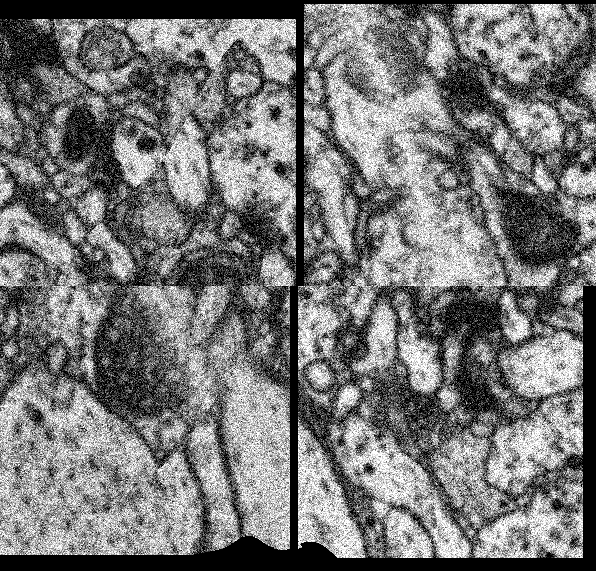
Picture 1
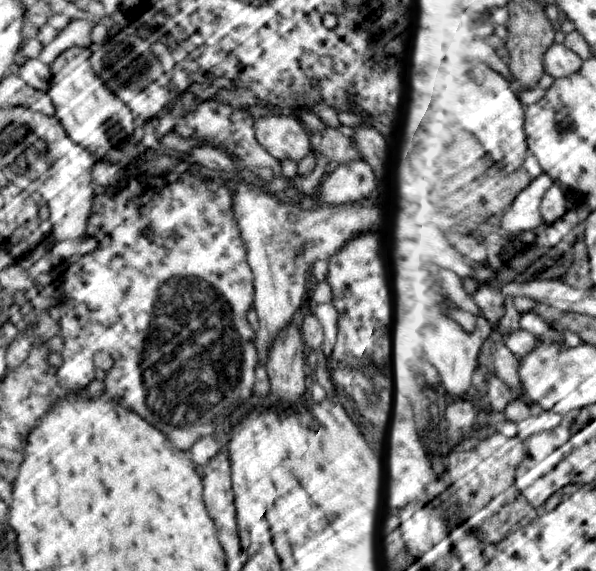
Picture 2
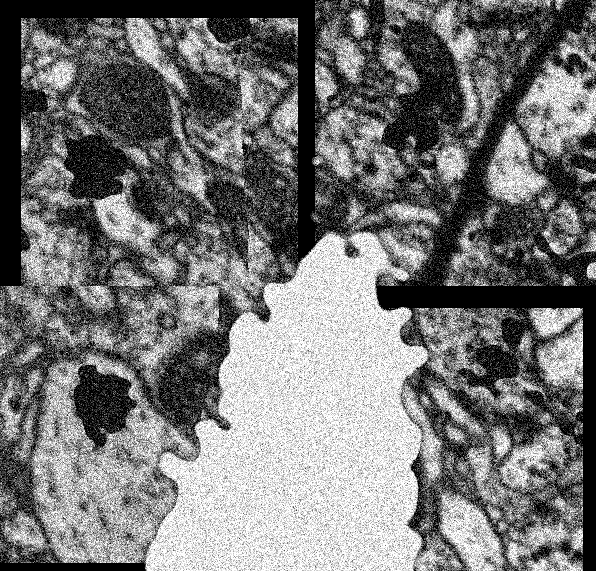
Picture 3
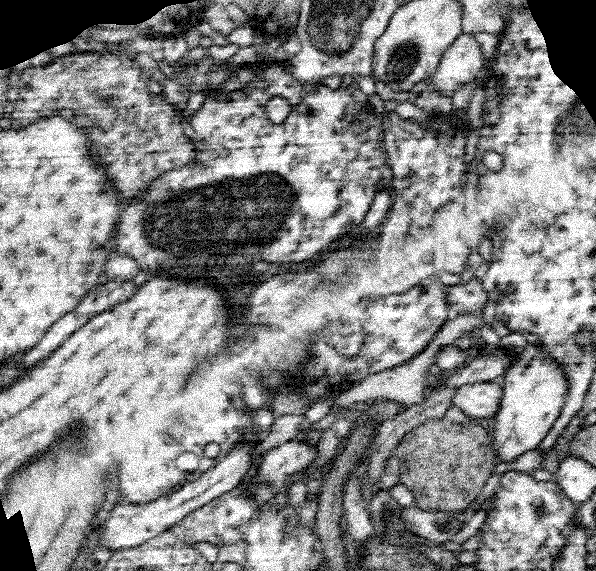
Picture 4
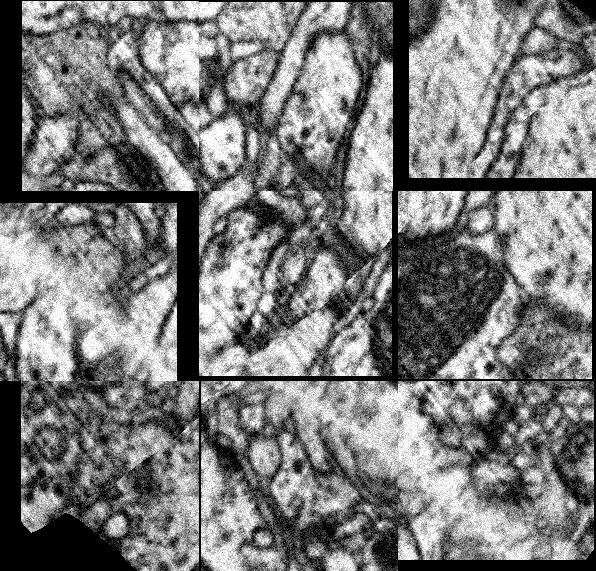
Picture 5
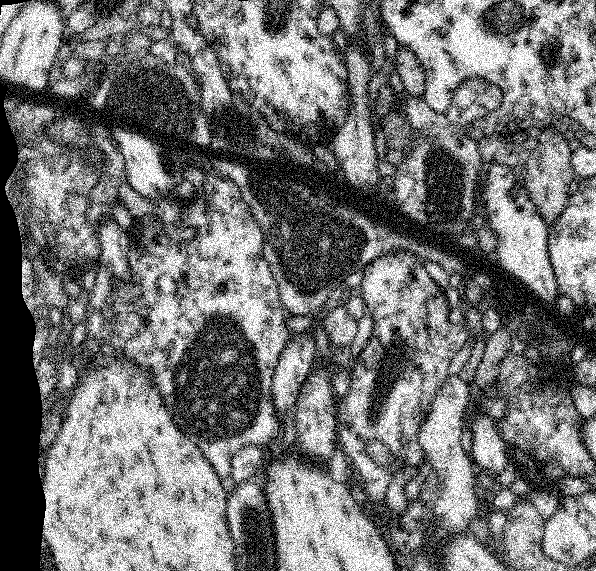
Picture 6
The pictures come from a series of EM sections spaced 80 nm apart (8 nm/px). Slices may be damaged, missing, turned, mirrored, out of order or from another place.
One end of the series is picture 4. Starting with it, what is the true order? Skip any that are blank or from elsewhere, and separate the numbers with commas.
4, 5, 2, 1, 6, 3

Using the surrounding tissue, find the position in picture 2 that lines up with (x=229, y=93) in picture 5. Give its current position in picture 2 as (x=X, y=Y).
(x=476, y=392)

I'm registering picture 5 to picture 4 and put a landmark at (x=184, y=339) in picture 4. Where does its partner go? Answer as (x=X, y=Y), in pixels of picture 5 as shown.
(x=362, y=218)

